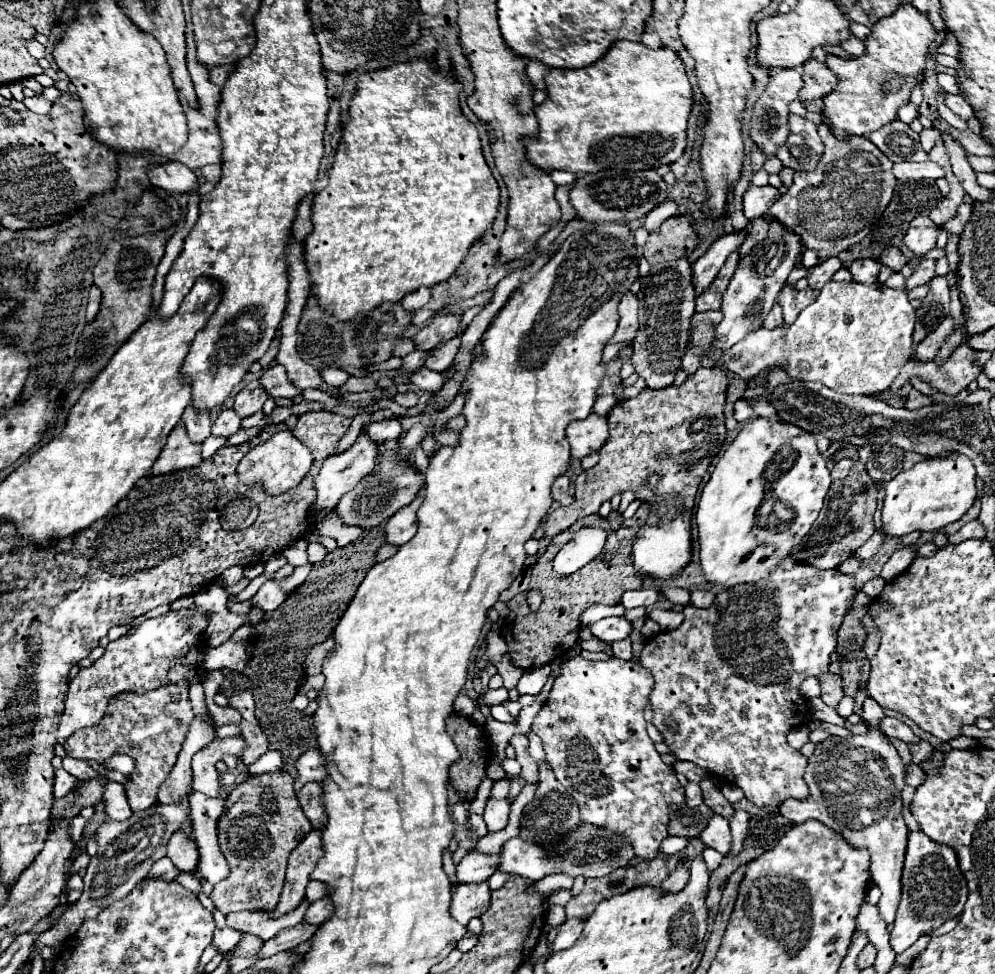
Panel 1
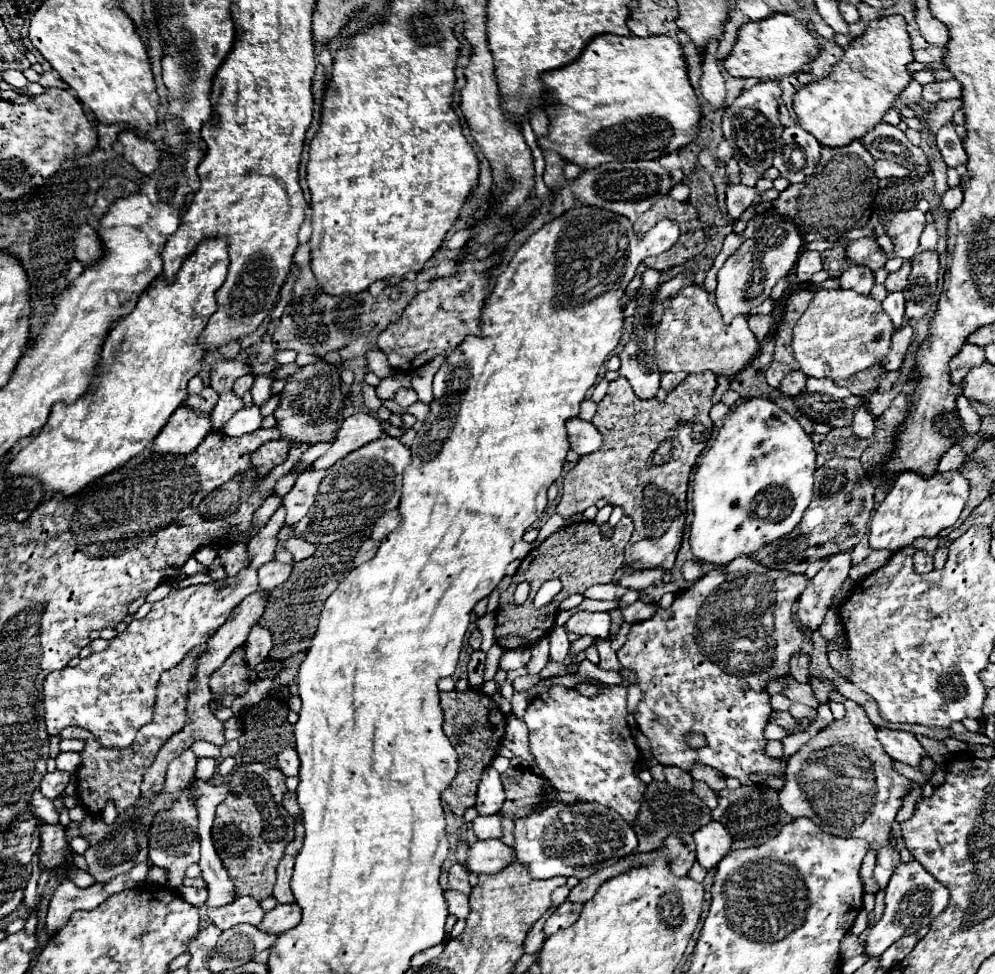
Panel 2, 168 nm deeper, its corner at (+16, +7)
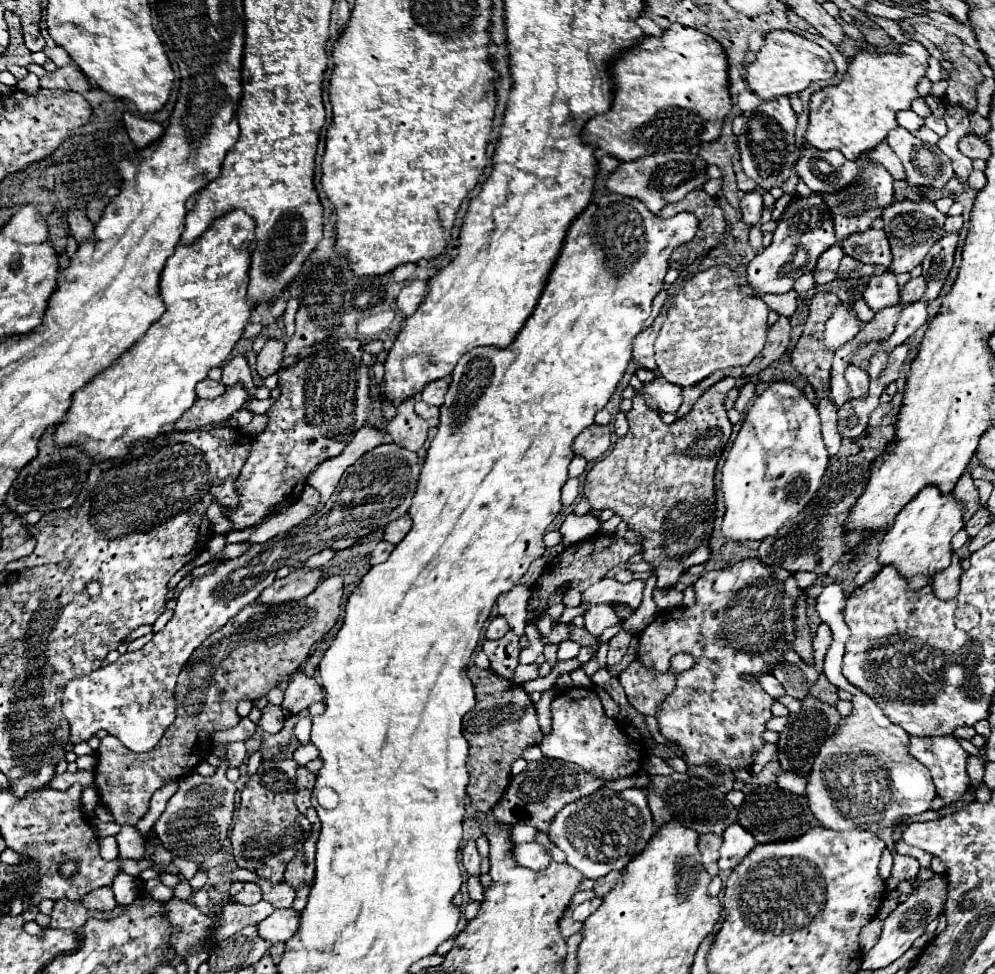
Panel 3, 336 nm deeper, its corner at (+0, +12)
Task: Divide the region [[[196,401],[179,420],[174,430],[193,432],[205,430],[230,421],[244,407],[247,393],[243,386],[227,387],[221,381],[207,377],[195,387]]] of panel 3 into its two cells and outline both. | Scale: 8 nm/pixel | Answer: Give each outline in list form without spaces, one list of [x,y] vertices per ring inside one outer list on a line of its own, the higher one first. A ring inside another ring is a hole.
[[[207,377],[202,382],[199,382],[195,387],[196,397],[200,399],[212,400],[222,394],[225,394],[227,386],[221,381],[213,381],[210,377]]]
[[[239,385],[227,387],[225,394],[212,400],[197,398],[193,406],[174,423],[174,430],[193,432],[223,425],[235,418],[246,401],[247,393]]]

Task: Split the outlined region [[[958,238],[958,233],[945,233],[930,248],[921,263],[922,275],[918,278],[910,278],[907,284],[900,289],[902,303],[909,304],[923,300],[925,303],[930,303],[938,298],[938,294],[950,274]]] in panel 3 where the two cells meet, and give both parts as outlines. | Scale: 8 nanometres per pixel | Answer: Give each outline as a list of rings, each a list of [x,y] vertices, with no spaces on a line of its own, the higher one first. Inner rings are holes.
[[[945,233],[930,248],[924,261],[921,263],[921,276],[924,276],[927,282],[927,288],[923,296],[925,303],[934,302],[938,298],[938,294],[940,294],[948,274],[950,274],[958,238],[958,233]]]
[[[924,276],[918,278],[910,278],[905,286],[900,289],[900,298],[902,303],[909,304],[910,302],[923,301],[923,296],[927,288],[927,282]]]

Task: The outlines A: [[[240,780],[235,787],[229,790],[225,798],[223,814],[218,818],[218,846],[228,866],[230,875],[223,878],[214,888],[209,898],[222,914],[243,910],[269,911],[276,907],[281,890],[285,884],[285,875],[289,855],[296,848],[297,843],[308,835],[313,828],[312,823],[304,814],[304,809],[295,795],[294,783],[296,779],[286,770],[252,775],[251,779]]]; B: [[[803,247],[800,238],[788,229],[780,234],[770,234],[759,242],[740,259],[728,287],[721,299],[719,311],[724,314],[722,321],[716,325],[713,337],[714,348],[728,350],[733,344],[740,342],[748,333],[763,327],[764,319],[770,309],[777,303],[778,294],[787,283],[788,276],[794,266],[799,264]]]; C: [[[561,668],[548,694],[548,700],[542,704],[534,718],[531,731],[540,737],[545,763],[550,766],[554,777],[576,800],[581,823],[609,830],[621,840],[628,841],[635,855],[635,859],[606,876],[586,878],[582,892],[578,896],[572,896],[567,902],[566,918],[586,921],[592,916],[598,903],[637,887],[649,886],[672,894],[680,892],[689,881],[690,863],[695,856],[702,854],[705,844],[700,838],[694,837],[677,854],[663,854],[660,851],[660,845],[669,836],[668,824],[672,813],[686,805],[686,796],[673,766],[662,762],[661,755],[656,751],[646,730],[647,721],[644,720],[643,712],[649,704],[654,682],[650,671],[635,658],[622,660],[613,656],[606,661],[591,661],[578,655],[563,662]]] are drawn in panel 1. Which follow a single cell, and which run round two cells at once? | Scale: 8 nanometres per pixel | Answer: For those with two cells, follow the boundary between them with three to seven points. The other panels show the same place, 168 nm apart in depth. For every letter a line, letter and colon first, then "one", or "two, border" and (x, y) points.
A: one
B: one
C: two, border (660, 853), (650, 860), (643, 858), (635, 859)

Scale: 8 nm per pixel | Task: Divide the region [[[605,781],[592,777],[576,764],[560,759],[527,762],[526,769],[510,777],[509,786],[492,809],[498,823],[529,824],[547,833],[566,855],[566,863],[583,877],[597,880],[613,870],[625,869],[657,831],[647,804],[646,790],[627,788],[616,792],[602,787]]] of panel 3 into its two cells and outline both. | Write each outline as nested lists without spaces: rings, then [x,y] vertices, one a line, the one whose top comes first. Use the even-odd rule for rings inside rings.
[[[542,757],[540,760],[527,762],[524,771],[510,777],[504,796],[491,812],[498,823],[507,824],[507,827],[513,824],[529,824],[547,833],[558,811],[571,802],[593,794],[603,783],[603,779],[592,777],[576,764]]]
[[[601,787],[558,811],[547,836],[566,855],[566,863],[583,877],[597,880],[613,870],[625,869],[638,856],[657,831],[647,804],[646,790],[627,788],[616,792]]]

